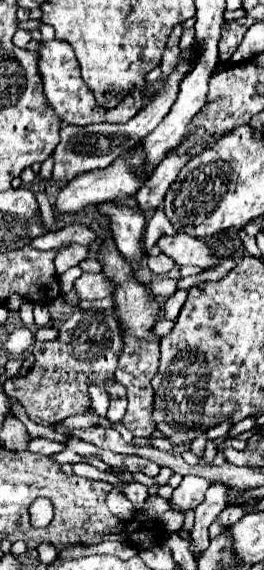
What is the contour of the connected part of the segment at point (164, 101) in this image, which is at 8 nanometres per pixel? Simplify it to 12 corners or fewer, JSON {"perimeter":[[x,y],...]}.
{"perimeter":[[191,50],[169,88],[129,124],[63,126],[53,180],[109,166],[169,112]]}

